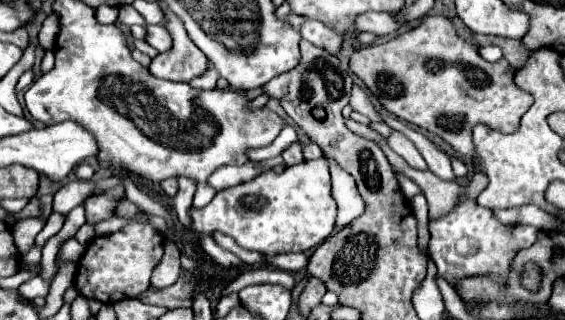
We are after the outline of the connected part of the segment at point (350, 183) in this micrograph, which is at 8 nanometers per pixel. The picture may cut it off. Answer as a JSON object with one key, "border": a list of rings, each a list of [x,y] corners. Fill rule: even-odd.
{"border":[[[326,158],[326,160],[330,166],[330,174],[332,174],[332,196],[338,202],[336,226],[344,228],[352,220],[356,220],[360,214],[364,214],[366,206],[364,206],[364,200],[360,198],[360,192],[356,190],[354,178],[348,172],[344,172],[340,166],[336,166],[332,158]]]}

